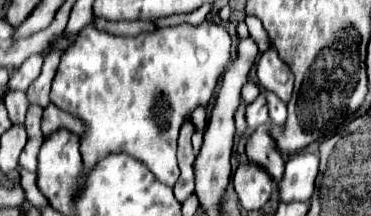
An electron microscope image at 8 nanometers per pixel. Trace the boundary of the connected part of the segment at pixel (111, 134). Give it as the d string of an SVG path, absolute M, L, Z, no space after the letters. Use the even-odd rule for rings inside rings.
M210 19L196 27L176 25L156 29L154 33L140 33L136 37L112 35L96 29L94 25L86 25L74 45L70 45L62 55L50 91L50 101L54 105L58 105L62 111L82 117L88 123L88 137L80 145L84 159L82 179L86 179L104 157L114 153L126 153L144 163L158 181L172 187L180 177L176 165L178 131L186 119L186 113L194 111L198 105L208 105L218 85L218 79L228 67L228 59L230 35L222 25L216 25ZM158 97L166 97L166 101L170 101L170 129L158 129L158 125L154 125L154 101L158 101Z

